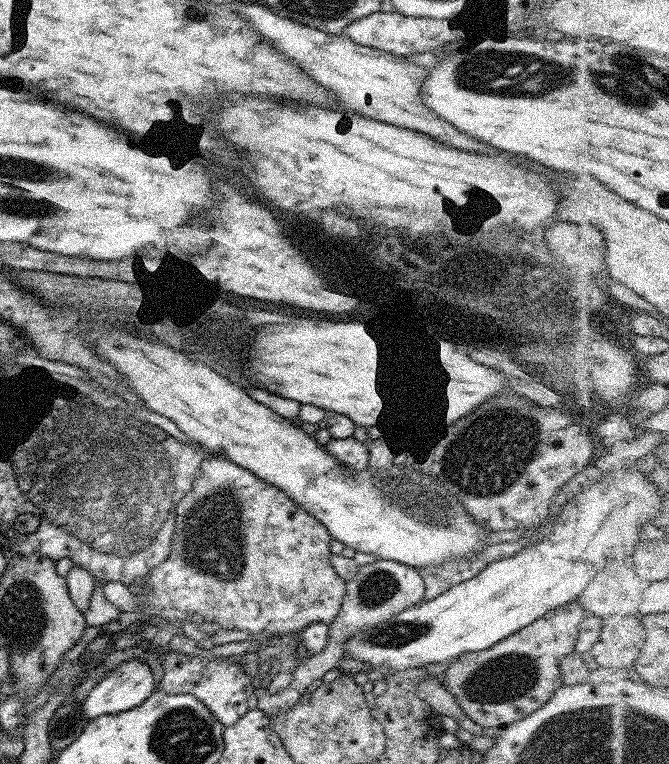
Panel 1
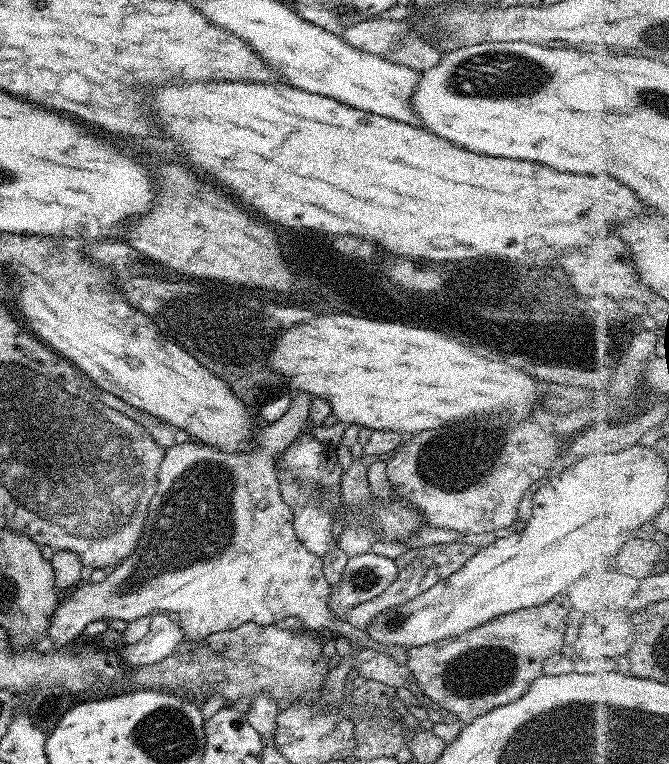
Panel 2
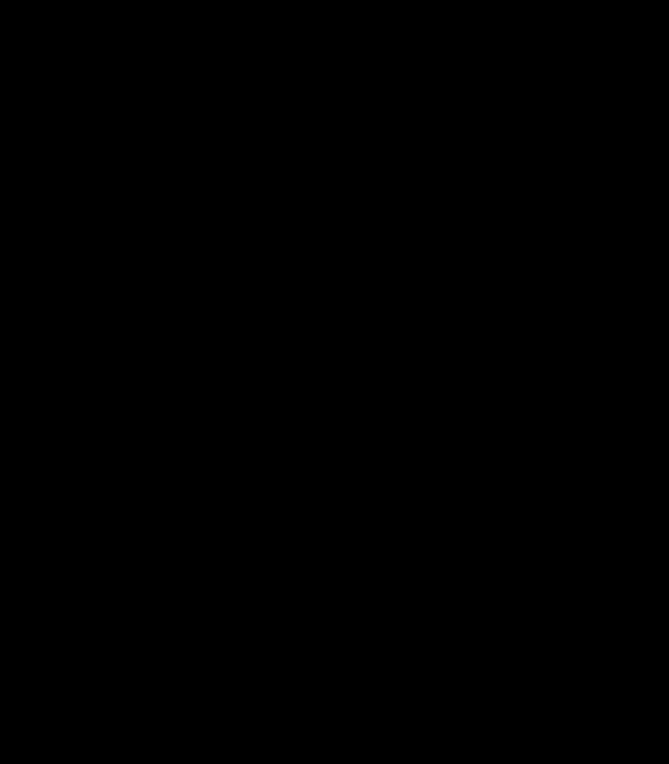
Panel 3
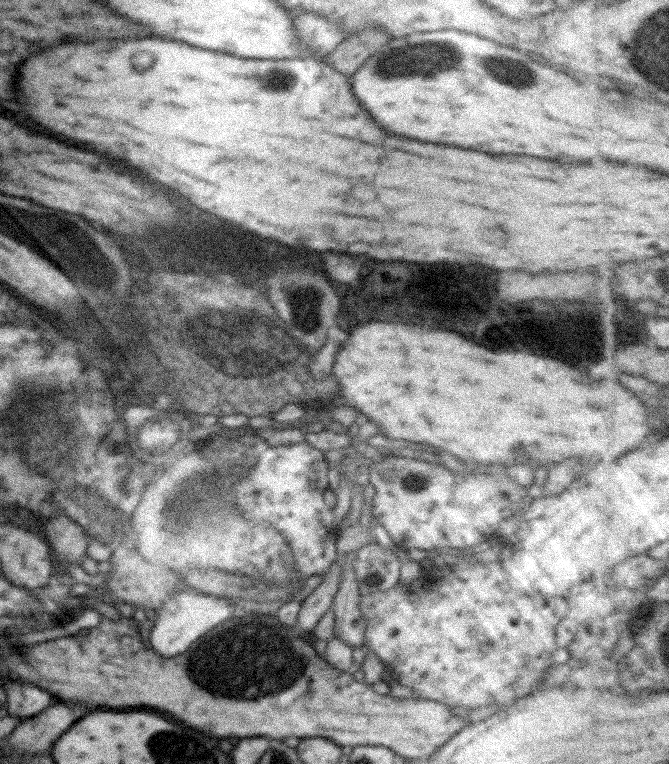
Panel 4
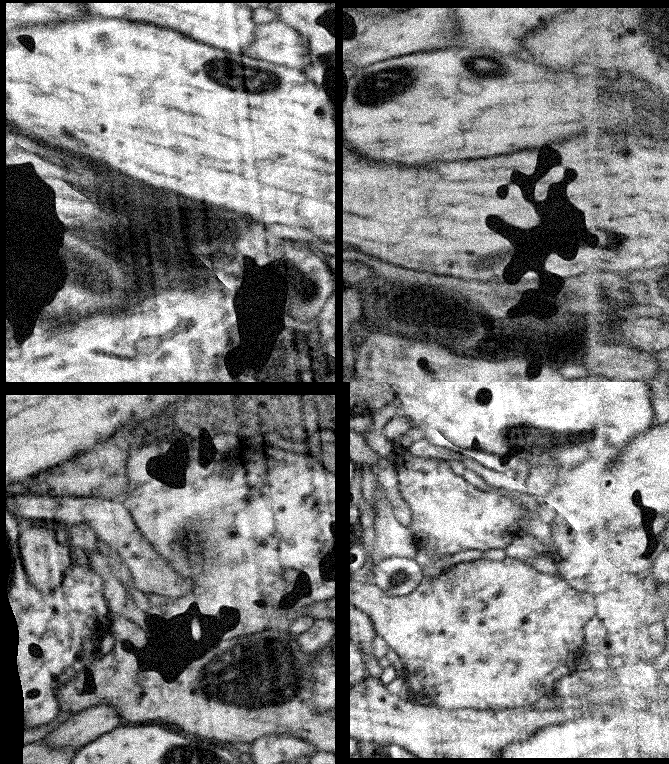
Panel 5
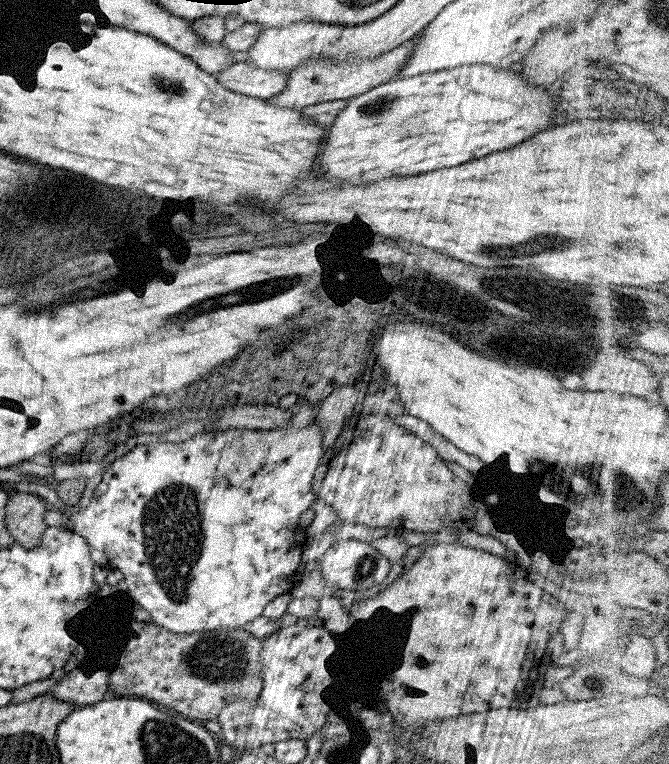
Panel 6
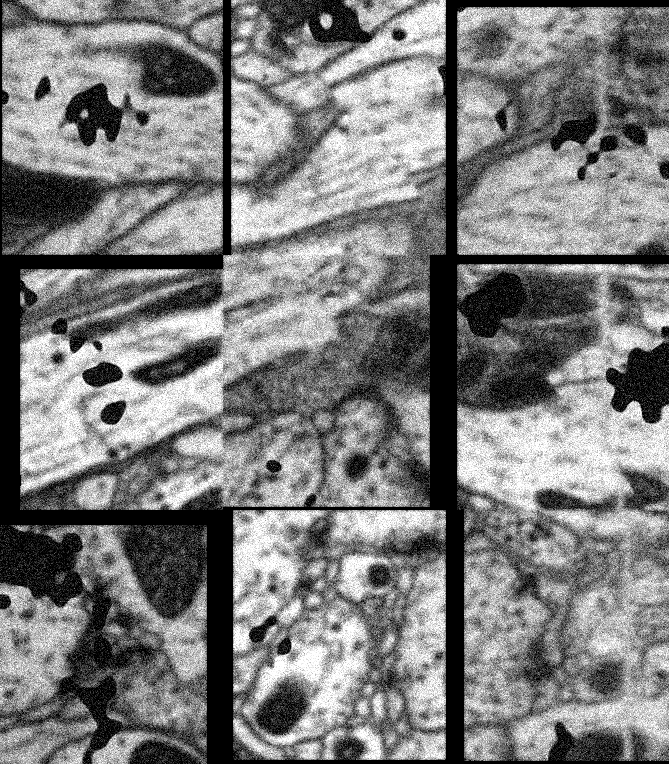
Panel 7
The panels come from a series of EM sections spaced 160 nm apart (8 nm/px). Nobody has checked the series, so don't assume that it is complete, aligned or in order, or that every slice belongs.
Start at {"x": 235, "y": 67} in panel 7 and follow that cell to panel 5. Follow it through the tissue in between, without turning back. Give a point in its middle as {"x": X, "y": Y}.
{"x": 275, "y": 42}

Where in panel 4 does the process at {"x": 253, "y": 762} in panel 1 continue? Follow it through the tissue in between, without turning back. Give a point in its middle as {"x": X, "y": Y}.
{"x": 247, "y": 752}

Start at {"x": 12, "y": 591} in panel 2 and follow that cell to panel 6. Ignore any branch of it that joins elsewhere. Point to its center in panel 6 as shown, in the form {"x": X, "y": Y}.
{"x": 24, "y": 513}

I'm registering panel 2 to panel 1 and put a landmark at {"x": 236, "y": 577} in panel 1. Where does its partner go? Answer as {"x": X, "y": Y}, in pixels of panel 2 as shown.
{"x": 219, "y": 571}

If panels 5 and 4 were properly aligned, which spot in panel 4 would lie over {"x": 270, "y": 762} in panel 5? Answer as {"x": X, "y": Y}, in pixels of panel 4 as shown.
{"x": 258, "y": 755}

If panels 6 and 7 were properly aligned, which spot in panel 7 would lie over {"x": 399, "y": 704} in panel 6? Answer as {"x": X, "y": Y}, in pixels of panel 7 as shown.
{"x": 414, "y": 704}

